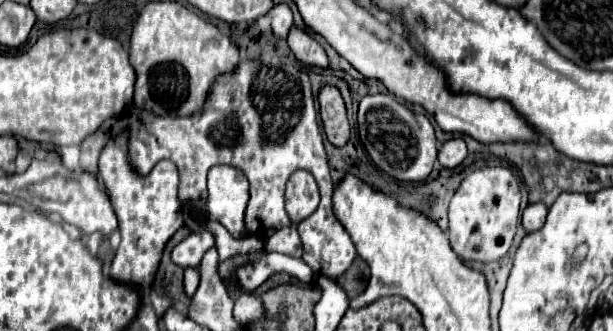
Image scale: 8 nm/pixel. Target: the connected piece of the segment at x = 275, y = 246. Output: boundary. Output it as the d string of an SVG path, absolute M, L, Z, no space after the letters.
M288 226L288 228L278 230L276 234L272 234L264 242L264 246L266 246L266 250L288 254L288 256L294 256L294 258L302 256L302 242L300 242L300 236L296 232L296 226Z

